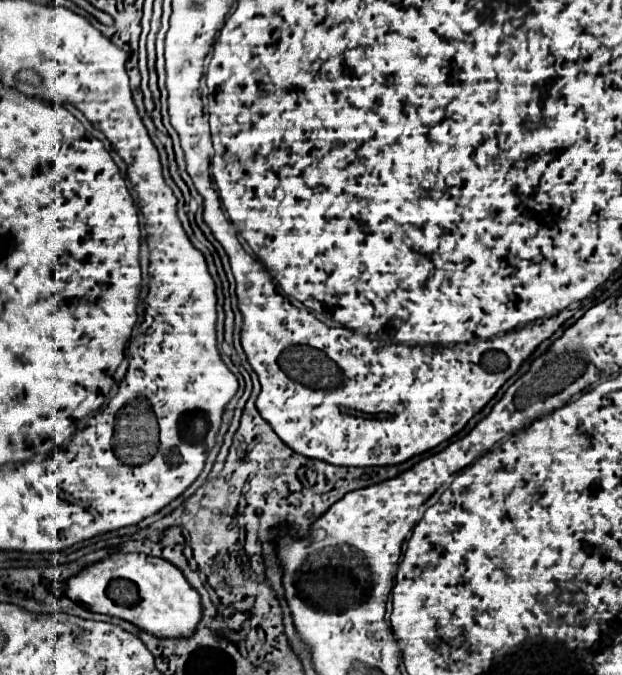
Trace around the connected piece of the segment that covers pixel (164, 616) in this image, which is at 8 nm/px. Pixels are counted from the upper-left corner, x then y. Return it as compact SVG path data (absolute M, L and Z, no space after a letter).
M142 553L112 555L86 567L80 575L70 577L66 595L94 613L130 621L154 637L190 637L202 619L200 595L188 585L182 571L160 557L144 557Z

